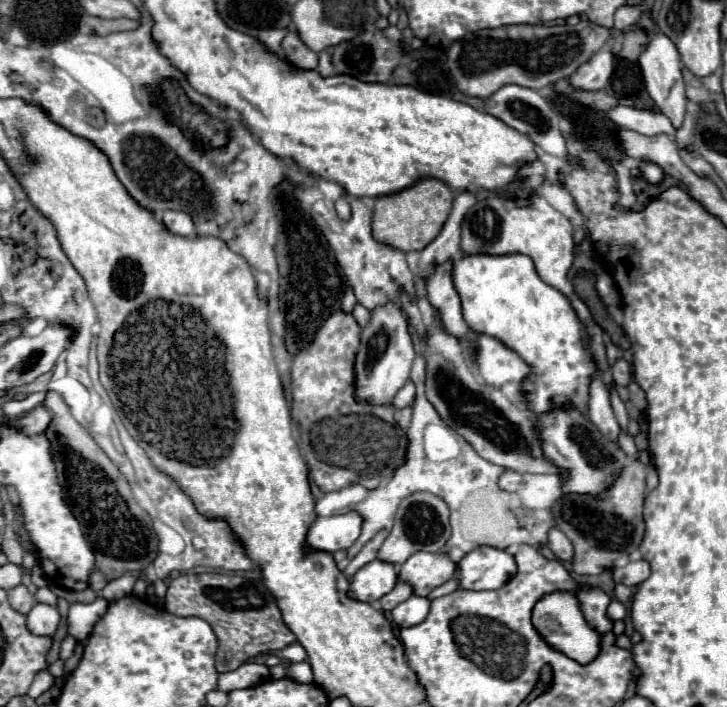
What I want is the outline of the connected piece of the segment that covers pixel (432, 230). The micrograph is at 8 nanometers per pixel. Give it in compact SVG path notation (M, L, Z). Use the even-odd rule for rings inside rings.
M422 179L410 189L378 197L372 215L372 237L376 237L376 241L384 241L384 245L400 249L402 253L422 251L440 233L442 225L450 215L452 201L452 189L438 179Z

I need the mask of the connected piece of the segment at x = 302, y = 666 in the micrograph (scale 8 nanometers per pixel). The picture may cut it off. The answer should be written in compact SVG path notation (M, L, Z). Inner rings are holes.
M308 661L288 663L288 667L286 667L286 677L294 679L294 681L314 681L312 667L310 667L310 663L308 663Z

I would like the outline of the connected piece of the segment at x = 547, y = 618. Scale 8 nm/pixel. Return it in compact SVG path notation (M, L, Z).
M550 593L544 599L540 599L534 607L532 623L554 649L562 651L564 655L568 655L570 659L574 659L582 665L590 663L600 651L600 633L590 629L588 623L584 621L580 603L574 597L574 593Z

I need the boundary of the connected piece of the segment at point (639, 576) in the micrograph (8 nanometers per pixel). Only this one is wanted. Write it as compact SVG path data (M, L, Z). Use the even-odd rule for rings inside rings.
M644 559L630 561L624 567L616 567L612 573L614 573L614 581L616 583L622 583L622 585L632 587L632 585L638 585L638 583L642 583L642 581L648 579L650 565Z

